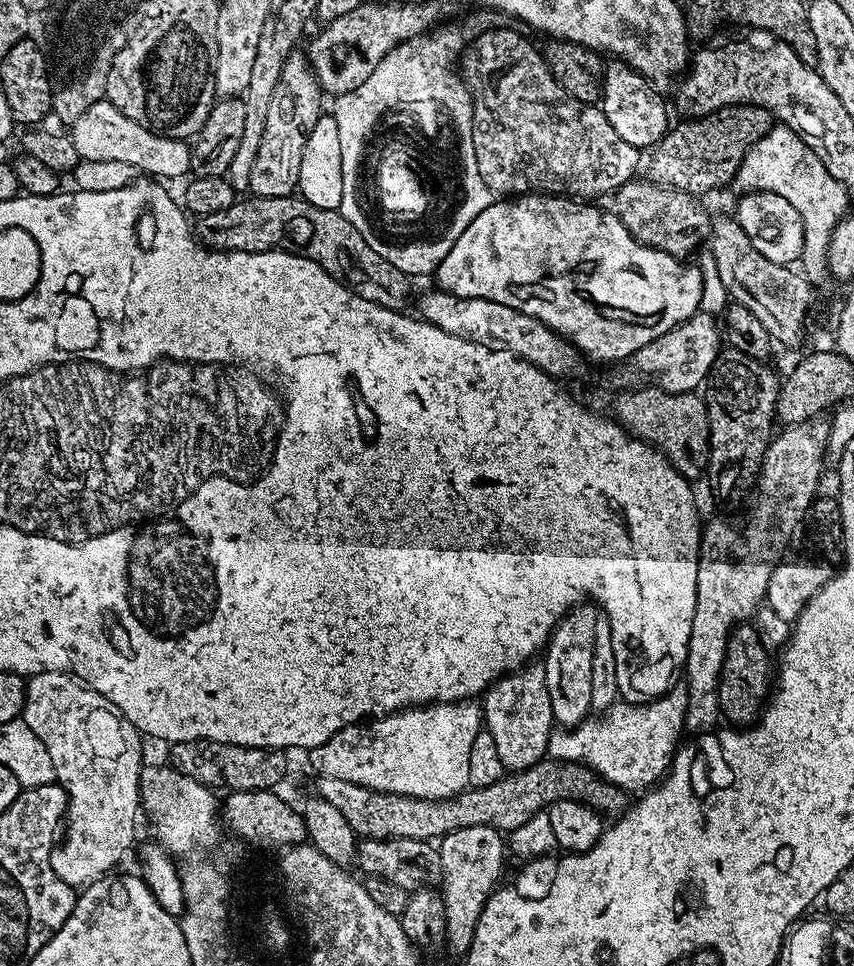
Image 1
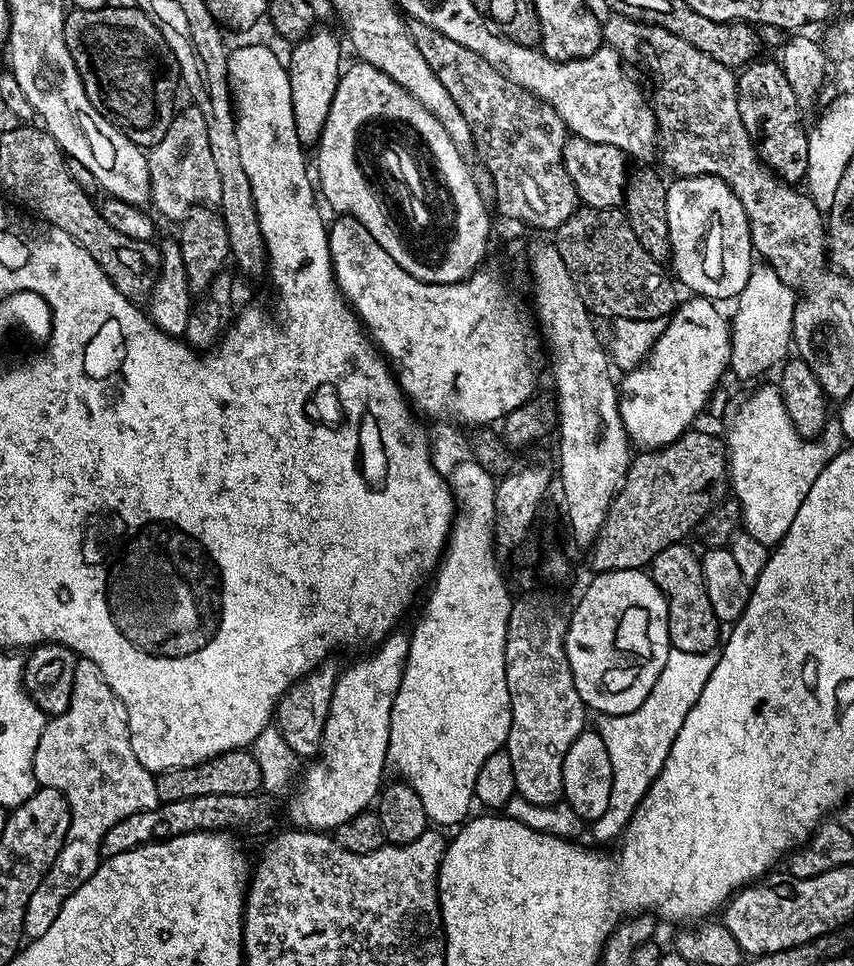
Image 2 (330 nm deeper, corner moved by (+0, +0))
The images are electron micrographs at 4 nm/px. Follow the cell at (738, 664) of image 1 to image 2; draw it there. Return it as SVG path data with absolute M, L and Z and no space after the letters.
M684 542L666 546L666 550L662 550L652 560L650 575L656 587L662 589L665 598L668 599L669 645L686 654L702 654L711 652L717 647L721 639L722 625L710 606L710 598L706 598L700 556L692 553L688 546Z

